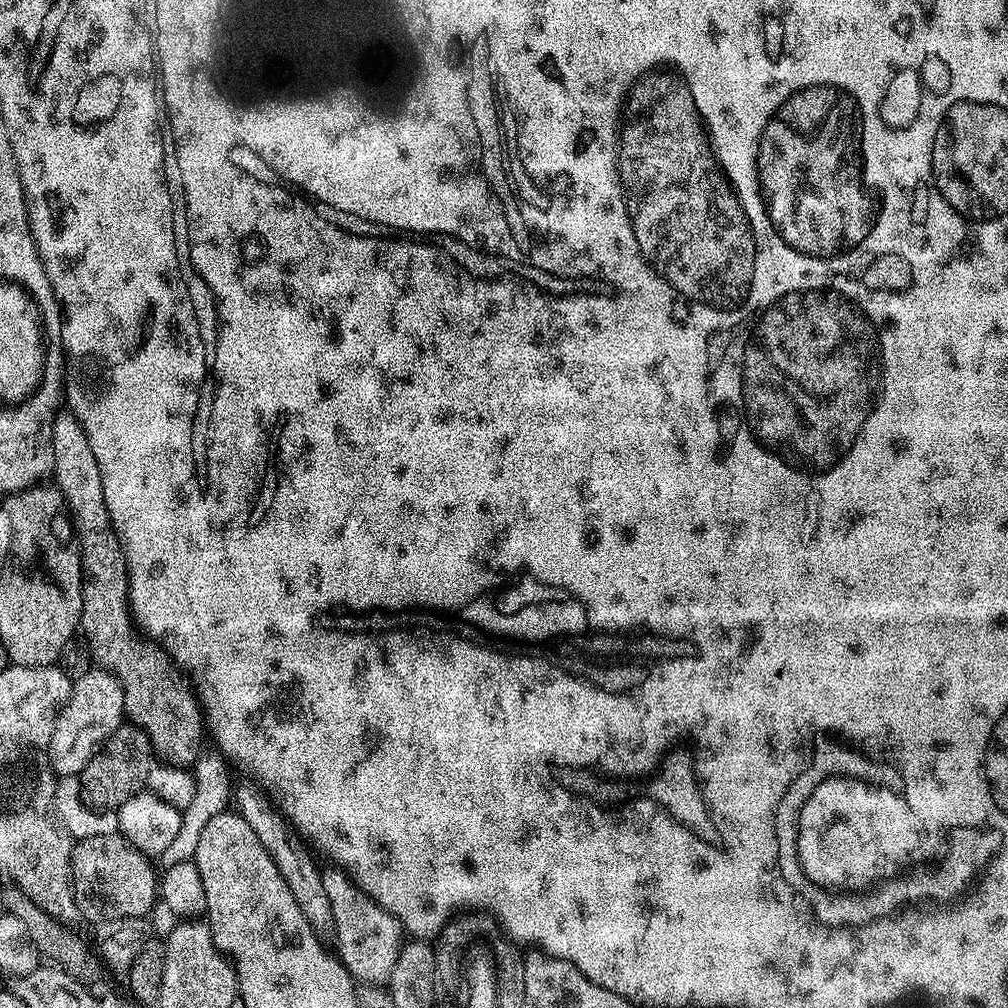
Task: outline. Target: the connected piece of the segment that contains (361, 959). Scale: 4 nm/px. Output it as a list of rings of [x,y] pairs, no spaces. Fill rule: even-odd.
[[[328,866],[321,871],[323,889],[329,898],[332,921],[330,928],[336,931],[334,951],[346,966],[353,980],[365,984],[383,985],[398,962],[398,954],[406,940],[406,933],[400,927],[400,920],[394,918],[378,902],[367,896],[352,881],[344,869]]]

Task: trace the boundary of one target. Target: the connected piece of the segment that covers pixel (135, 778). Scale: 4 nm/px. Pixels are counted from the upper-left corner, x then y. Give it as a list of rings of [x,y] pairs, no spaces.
[[[125,722],[104,741],[91,762],[80,773],[80,789],[84,791],[84,799],[93,808],[118,810],[136,792],[145,791],[153,766],[154,751],[150,738],[144,729],[131,722]]]

